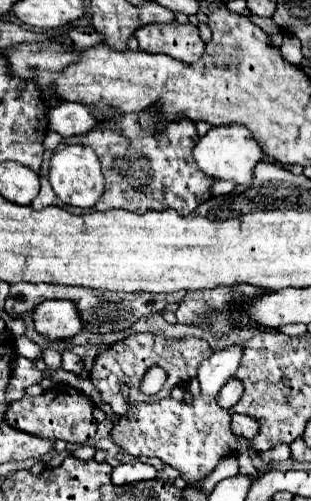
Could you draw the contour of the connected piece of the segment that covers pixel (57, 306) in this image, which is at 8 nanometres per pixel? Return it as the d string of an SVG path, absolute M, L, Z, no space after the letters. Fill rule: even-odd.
M63 299L43 301L39 307L35 307L33 319L35 329L51 339L69 339L77 335L83 327L77 305Z

